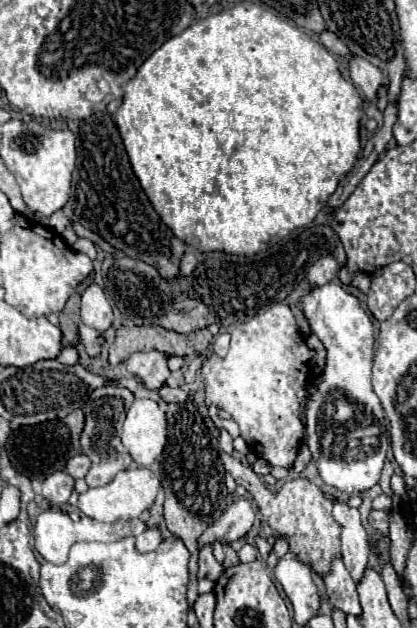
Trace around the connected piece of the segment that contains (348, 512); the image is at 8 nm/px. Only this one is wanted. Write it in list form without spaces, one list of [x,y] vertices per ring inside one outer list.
[[[347,503],[333,505],[333,519],[337,519],[341,527],[341,559],[357,583],[367,567],[369,555],[369,539],[367,531],[361,523],[359,509],[349,507]]]

